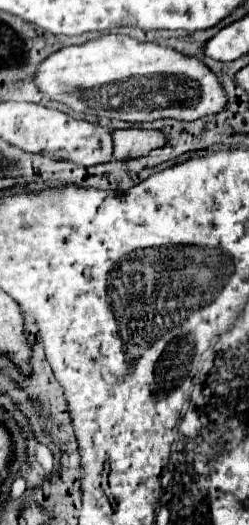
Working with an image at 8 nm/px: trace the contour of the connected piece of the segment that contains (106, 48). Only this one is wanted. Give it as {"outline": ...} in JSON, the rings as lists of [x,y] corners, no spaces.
{"outline":[[[104,35],[84,45],[72,45],[52,53],[46,61],[40,63],[40,69],[36,73],[36,85],[42,93],[52,97],[52,101],[64,103],[78,113],[90,113],[102,119],[122,119],[130,123],[156,121],[166,117],[180,121],[196,121],[200,117],[220,113],[228,105],[228,97],[222,83],[202,61],[184,55],[172,47],[156,45],[150,41],[136,41],[128,35]]]}

